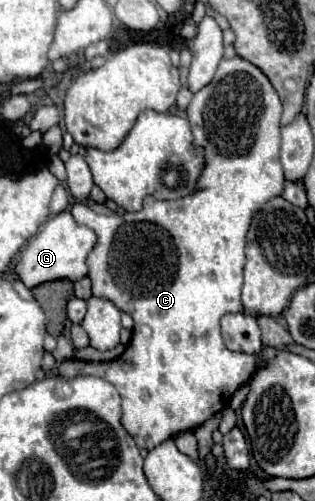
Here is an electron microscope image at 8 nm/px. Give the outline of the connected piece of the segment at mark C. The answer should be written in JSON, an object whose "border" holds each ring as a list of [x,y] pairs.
{"border":[[[234,56],[230,60],[222,60],[214,80],[204,86],[200,92],[194,94],[186,116],[190,120],[192,132],[194,132],[194,144],[204,148],[204,156],[206,156],[206,164],[202,170],[202,176],[198,178],[198,184],[216,184],[210,188],[200,188],[196,192],[192,192],[190,196],[182,196],[178,200],[154,200],[152,196],[146,196],[144,200],[144,208],[140,212],[126,212],[122,216],[112,214],[112,216],[102,216],[92,212],[86,204],[74,204],[72,206],[72,216],[74,220],[78,220],[78,224],[86,224],[88,228],[92,228],[98,236],[96,246],[92,248],[90,256],[86,258],[88,264],[88,278],[92,280],[92,292],[98,298],[108,298],[112,300],[120,310],[130,312],[134,318],[134,330],[132,330],[132,340],[126,346],[124,354],[112,362],[82,362],[82,360],[66,360],[58,366],[60,376],[64,378],[76,378],[76,376],[98,376],[108,380],[110,384],[114,384],[114,388],[118,388],[118,394],[122,396],[122,426],[126,428],[126,432],[134,438],[134,442],[138,444],[138,448],[146,448],[152,450],[158,444],[178,436],[180,432],[186,432],[190,428],[198,428],[202,422],[206,422],[210,416],[214,416],[216,412],[220,412],[222,408],[228,406],[228,398],[246,382],[250,382],[250,378],[254,376],[256,368],[258,368],[258,358],[250,356],[250,354],[234,354],[224,346],[224,340],[220,336],[220,318],[222,314],[228,312],[240,312],[242,310],[242,300],[240,300],[240,292],[242,292],[242,268],[244,268],[244,246],[246,246],[246,234],[248,234],[248,226],[250,220],[254,216],[254,212],[266,204],[266,200],[278,196],[282,192],[284,186],[284,174],[282,174],[282,166],[280,166],[280,158],[278,158],[278,148],[280,148],[280,114],[282,114],[282,104],[280,98],[276,94],[276,90],[272,88],[270,80],[250,62],[242,60],[240,56]]]}

